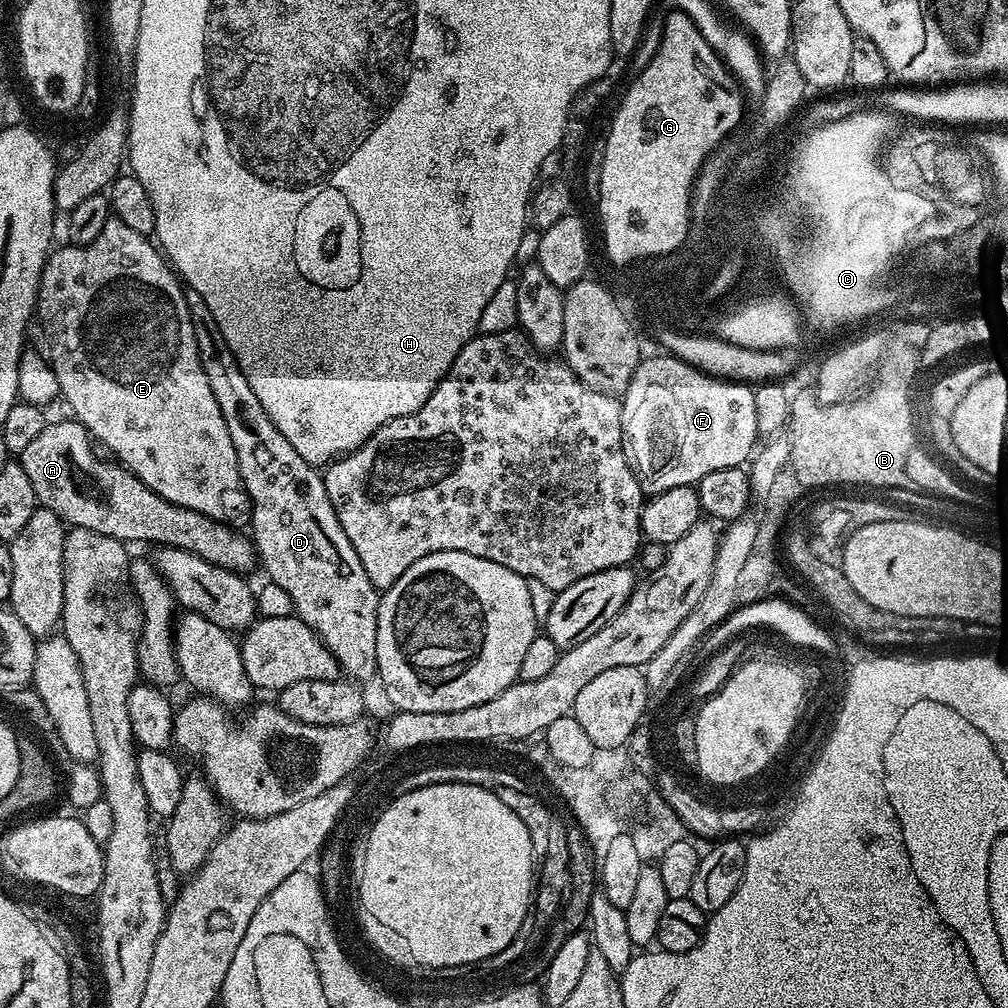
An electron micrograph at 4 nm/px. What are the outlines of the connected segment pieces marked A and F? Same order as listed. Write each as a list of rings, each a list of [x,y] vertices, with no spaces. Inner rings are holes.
[[[67,418],[68,420],[56,420],[53,422],[45,423],[42,434],[38,434],[38,438],[34,438],[34,442],[30,442],[30,446],[26,446],[26,450],[22,450],[18,454],[18,462],[22,466],[22,470],[26,470],[27,476],[30,477],[30,482],[34,485],[34,494],[37,501],[43,507],[54,510],[54,514],[58,514],[58,518],[63,520],[65,525],[74,528],[85,528],[86,530],[94,530],[98,534],[106,534],[115,540],[122,540],[131,542],[131,540],[145,540],[146,543],[152,544],[151,546],[167,546],[169,548],[181,548],[182,550],[190,550],[194,554],[198,554],[206,562],[210,562],[214,566],[222,566],[231,572],[239,572],[241,574],[248,574],[252,567],[257,567],[258,557],[256,555],[256,545],[251,535],[239,532],[239,527],[233,526],[231,523],[222,520],[211,520],[206,514],[198,514],[194,510],[186,510],[182,506],[178,506],[174,502],[166,502],[166,498],[162,498],[158,494],[154,494],[154,490],[150,490],[150,486],[146,486],[139,480],[133,472],[128,471],[123,464],[117,462],[115,459],[107,458],[103,460],[102,457],[96,453],[97,445],[94,443],[88,431],[82,427],[80,421],[75,418]]]
[[[662,354],[664,356],[652,356],[641,359],[640,364],[634,370],[634,378],[630,378],[630,386],[625,390],[620,400],[622,410],[622,442],[624,443],[624,453],[626,462],[634,474],[634,478],[640,484],[640,491],[649,497],[662,494],[666,490],[674,490],[678,486],[699,485],[706,474],[714,470],[726,470],[727,468],[738,468],[749,463],[754,449],[757,447],[756,440],[760,436],[758,428],[758,415],[755,410],[755,391],[747,383],[722,380],[719,376],[710,376],[706,372],[701,372],[699,368],[691,368],[684,360],[679,360],[677,356]]]

